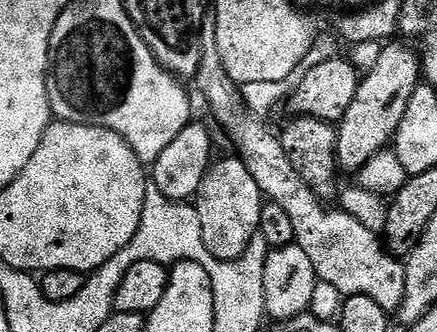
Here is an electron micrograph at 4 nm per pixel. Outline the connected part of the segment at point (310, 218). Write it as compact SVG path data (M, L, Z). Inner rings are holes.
M212 25L200 28L200 68L194 86L204 94L217 125L236 146L235 154L258 183L263 198L280 205L290 217L295 246L300 247L306 257L310 257L310 265L314 265L317 280L334 285L341 296L370 297L378 301L384 311L399 312L406 289L404 263L384 247L377 232L366 229L366 225L350 217L350 213L320 199L310 189L310 185L302 181L298 169L290 165L290 157L282 149L279 134L275 130L272 132L261 116L248 110L241 88L230 77L230 73L226 73L226 65L222 65L216 48L216 28Z

